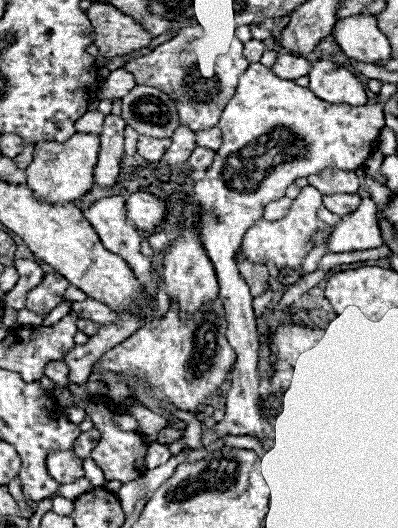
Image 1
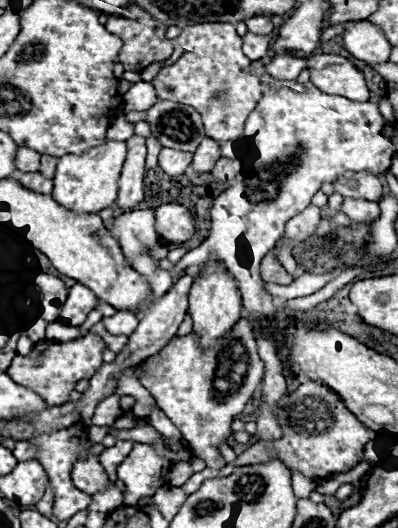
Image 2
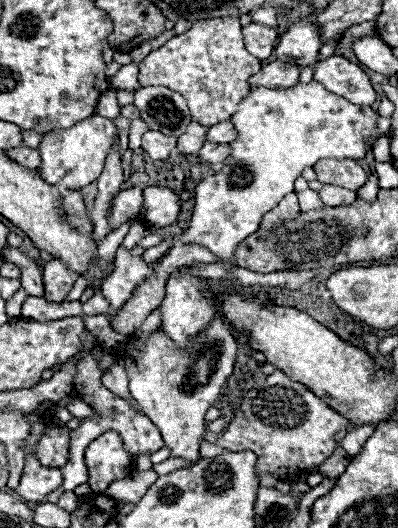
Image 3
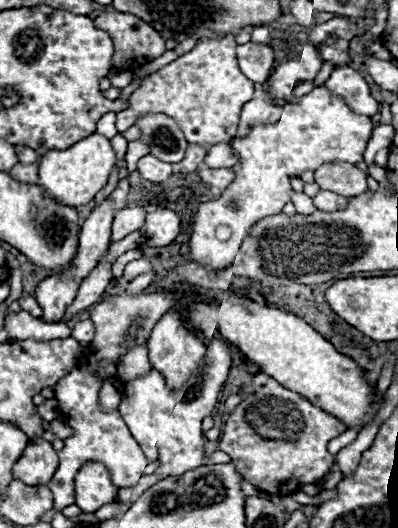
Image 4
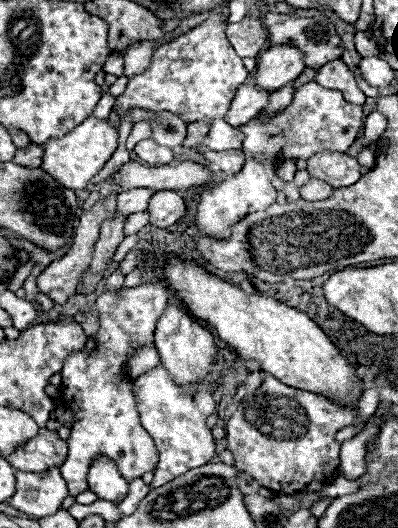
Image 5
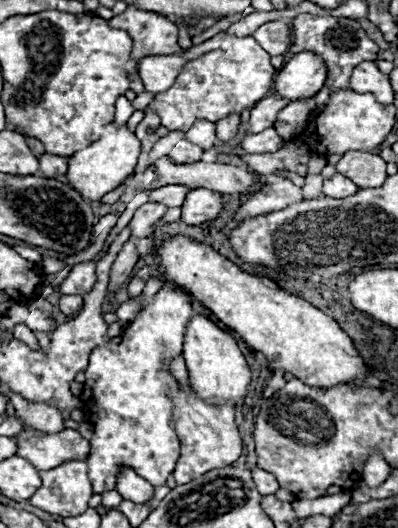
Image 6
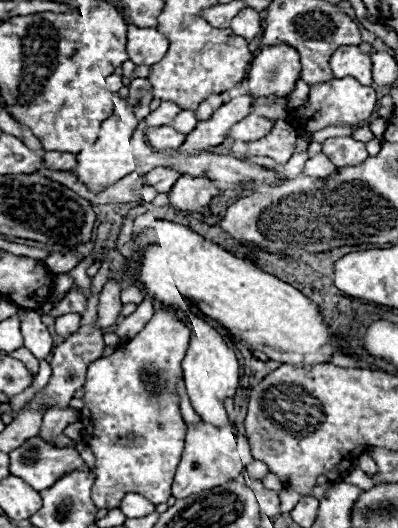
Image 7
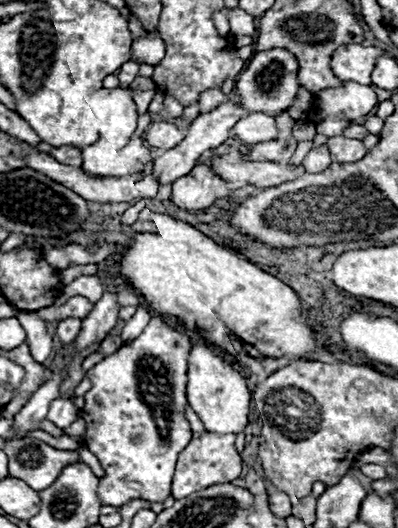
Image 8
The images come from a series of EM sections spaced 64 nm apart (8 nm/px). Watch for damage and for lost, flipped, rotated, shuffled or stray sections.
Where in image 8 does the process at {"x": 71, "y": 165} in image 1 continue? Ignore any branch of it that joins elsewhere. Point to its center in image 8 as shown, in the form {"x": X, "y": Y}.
{"x": 112, "y": 119}

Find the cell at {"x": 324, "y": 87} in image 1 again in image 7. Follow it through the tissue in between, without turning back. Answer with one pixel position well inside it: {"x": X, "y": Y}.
{"x": 349, "y": 62}

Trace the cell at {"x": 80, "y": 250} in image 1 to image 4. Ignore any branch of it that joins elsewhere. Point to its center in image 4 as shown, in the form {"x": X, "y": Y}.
{"x": 20, "y": 213}

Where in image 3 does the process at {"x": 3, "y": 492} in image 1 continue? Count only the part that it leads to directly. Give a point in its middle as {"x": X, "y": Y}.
{"x": 1, "y": 501}

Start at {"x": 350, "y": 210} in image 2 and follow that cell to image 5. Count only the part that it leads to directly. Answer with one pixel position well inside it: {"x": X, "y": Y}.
{"x": 315, "y": 190}

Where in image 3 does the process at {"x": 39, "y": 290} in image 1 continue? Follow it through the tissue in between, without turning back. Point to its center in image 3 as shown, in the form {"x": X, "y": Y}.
{"x": 59, "y": 281}

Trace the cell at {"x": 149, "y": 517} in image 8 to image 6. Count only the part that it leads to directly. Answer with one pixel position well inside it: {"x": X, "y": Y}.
{"x": 136, "y": 513}

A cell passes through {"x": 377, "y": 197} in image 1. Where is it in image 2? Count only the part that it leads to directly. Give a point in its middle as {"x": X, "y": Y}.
{"x": 397, "y": 190}

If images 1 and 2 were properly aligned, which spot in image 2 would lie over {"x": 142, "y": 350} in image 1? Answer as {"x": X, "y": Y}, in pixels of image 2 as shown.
{"x": 170, "y": 363}

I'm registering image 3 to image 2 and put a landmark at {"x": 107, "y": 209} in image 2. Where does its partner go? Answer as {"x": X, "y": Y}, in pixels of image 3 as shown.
{"x": 87, "y": 190}

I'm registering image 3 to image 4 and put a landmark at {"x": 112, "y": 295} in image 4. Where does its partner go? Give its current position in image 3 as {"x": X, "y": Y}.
{"x": 119, "y": 272}

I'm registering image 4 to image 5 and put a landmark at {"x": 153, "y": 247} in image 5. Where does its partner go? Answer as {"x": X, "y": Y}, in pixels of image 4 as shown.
{"x": 151, "y": 262}

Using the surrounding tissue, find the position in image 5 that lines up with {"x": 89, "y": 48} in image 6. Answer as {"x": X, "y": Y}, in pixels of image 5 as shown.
{"x": 68, "y": 32}

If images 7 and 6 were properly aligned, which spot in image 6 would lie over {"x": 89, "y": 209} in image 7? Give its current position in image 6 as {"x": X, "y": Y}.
{"x": 87, "y": 209}

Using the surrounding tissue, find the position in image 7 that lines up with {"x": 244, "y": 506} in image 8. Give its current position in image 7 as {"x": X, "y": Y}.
{"x": 243, "y": 506}

